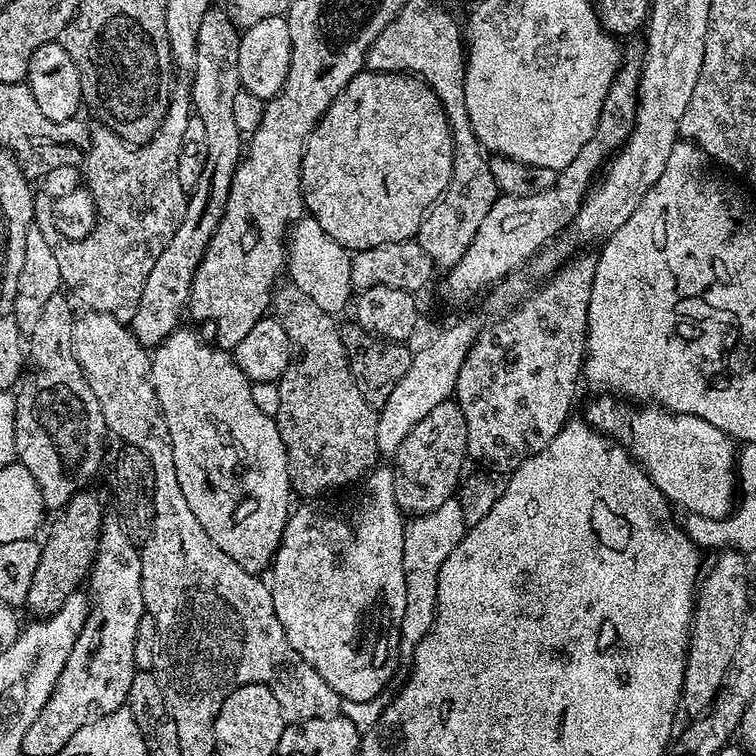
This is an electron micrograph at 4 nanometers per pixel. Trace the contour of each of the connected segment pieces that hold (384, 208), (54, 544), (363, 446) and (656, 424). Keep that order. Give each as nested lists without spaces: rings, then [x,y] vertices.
[[[361,70],[338,94],[338,98],[334,98],[334,102],[330,102],[326,114],[322,114],[322,118],[309,134],[302,158],[300,188],[304,191],[304,207],[307,215],[313,216],[318,222],[318,226],[322,226],[322,230],[326,230],[326,234],[330,234],[330,238],[334,238],[334,242],[338,242],[343,248],[347,248],[349,253],[355,254],[362,250],[370,250],[374,246],[413,239],[419,233],[428,211],[432,209],[433,204],[443,196],[448,188],[451,177],[452,127],[448,125],[448,119],[442,110],[440,99],[434,94],[432,87],[424,83],[420,77],[406,72]]]
[[[93,490],[76,492],[74,498],[64,508],[55,513],[56,521],[47,529],[48,537],[40,544],[38,570],[34,570],[34,578],[30,582],[30,594],[26,601],[36,618],[52,616],[59,612],[68,596],[75,596],[87,581],[92,563],[96,561],[96,551],[100,545],[100,531],[106,515],[100,496]]]
[[[288,282],[286,286],[277,287],[275,289],[272,303],[270,305],[271,311],[274,313],[276,319],[282,322],[282,330],[286,330],[286,334],[290,338],[294,349],[295,358],[290,362],[290,366],[286,370],[286,374],[278,382],[280,389],[280,398],[275,405],[274,419],[276,422],[276,429],[284,443],[284,449],[288,455],[288,475],[292,477],[292,491],[293,493],[302,495],[304,498],[316,498],[312,496],[320,496],[323,492],[328,492],[331,488],[344,488],[347,484],[355,485],[357,482],[364,479],[373,468],[378,464],[378,453],[376,451],[376,435],[378,434],[378,422],[376,417],[378,415],[377,409],[371,408],[366,402],[366,398],[362,394],[362,390],[358,390],[354,374],[350,370],[350,362],[348,361],[348,351],[346,346],[342,346],[342,338],[340,337],[340,329],[338,327],[338,320],[333,313],[322,310],[322,306],[318,306],[318,302],[314,302],[314,298],[310,298],[307,294],[302,294],[302,290],[298,290],[296,285]]]
[[[615,395],[597,396],[600,397],[588,408],[587,423],[609,437],[619,438],[621,441],[632,440],[630,452],[635,463],[647,471],[650,479],[662,490],[668,501],[676,503],[677,500],[686,511],[693,512],[704,520],[723,520],[724,517],[732,515],[734,497],[738,492],[738,448],[737,445],[732,445],[735,444],[733,437],[718,430],[718,426],[710,426],[710,422],[706,422],[701,416],[671,413],[659,406],[636,406],[631,412],[627,408],[629,405],[621,402]]]

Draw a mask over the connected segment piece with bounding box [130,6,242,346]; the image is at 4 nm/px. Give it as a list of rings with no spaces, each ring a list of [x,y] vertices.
[[[223,7],[209,8],[202,18],[202,26],[198,26],[198,54],[196,66],[190,73],[190,95],[194,115],[202,118],[202,127],[206,129],[206,166],[202,166],[202,178],[198,178],[198,186],[194,186],[188,197],[186,218],[182,218],[182,226],[178,226],[174,238],[170,238],[170,246],[162,250],[158,262],[150,269],[138,310],[134,310],[130,327],[138,342],[145,346],[160,344],[181,327],[183,320],[180,319],[186,316],[194,274],[202,262],[202,254],[206,254],[206,246],[210,246],[210,238],[214,238],[214,230],[218,230],[236,167],[242,159],[242,137],[234,123],[234,94],[242,90],[238,74],[240,37],[237,25]]]

